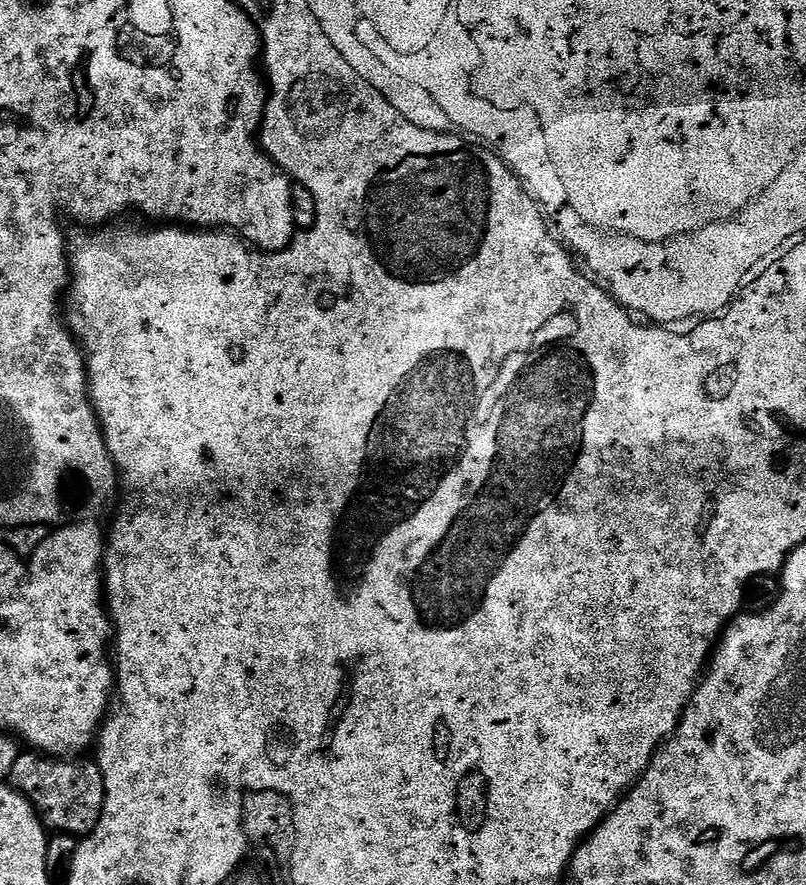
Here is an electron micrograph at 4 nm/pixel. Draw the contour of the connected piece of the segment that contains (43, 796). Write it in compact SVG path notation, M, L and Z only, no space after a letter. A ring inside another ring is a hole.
M24 750L21 751L18 762L14 762L14 770L10 777L11 787L15 788L17 792L23 792L32 801L32 806L36 809L36 815L39 816L45 829L51 830L53 833L65 832L77 838L83 838L95 830L102 818L102 810L104 809L102 770L95 759L80 759L84 758L73 759L76 761L71 764L71 759L68 758L53 758L35 750Z

